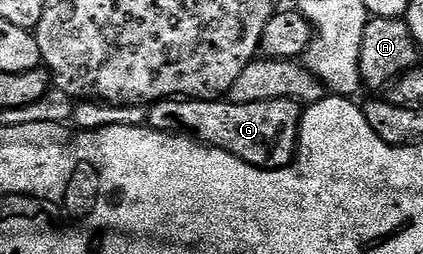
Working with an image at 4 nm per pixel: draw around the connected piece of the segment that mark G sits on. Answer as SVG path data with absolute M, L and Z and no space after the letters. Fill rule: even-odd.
M160 99L146 111L147 126L162 133L187 135L207 147L217 147L264 171L287 167L300 136L301 104L295 99L267 99L233 103L218 99Z

